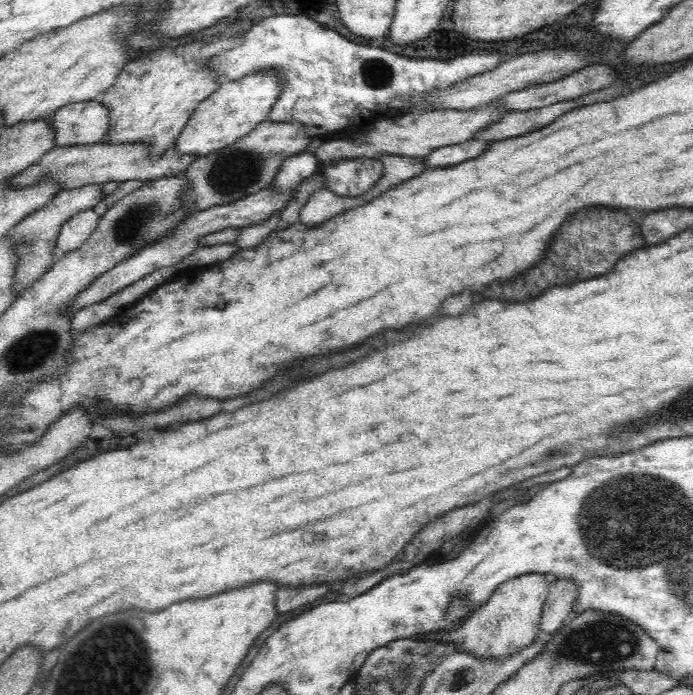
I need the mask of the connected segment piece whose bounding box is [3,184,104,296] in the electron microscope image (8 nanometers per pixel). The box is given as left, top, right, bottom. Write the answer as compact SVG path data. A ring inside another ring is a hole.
M99 184L73 189L60 190L56 197L51 198L46 205L34 209L22 220L3 234L7 240L7 250L13 256L13 271L11 272L11 292L18 296L24 290L32 287L45 272L48 272L58 262L61 255L54 251L62 223L68 222L74 215L93 209L103 200L102 187Z

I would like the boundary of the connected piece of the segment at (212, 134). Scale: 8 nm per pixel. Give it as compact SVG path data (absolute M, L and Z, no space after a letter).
M258 73L221 84L220 88L210 93L191 113L182 132L175 138L175 154L201 158L235 143L254 129L255 125L267 120L278 92L279 80L275 74Z

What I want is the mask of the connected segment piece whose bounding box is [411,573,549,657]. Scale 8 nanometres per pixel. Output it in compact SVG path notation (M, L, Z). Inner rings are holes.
M542 573L524 574L517 576L512 580L502 583L496 591L490 595L490 598L473 615L466 619L458 628L451 631L442 630L440 632L429 632L428 634L415 634L411 637L414 641L438 641L446 644L453 644L453 652L470 652L474 655L494 655L499 657L506 653L511 653L516 649L526 648L532 644L536 638L543 636L540 632L540 616L542 608L546 602L549 593L549 582Z

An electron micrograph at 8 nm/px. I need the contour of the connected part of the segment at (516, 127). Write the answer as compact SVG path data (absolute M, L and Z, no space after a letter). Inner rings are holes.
M572 99L529 111L512 111L506 114L500 122L480 130L472 139L496 142L519 137L552 124L562 114L580 107L576 100Z

